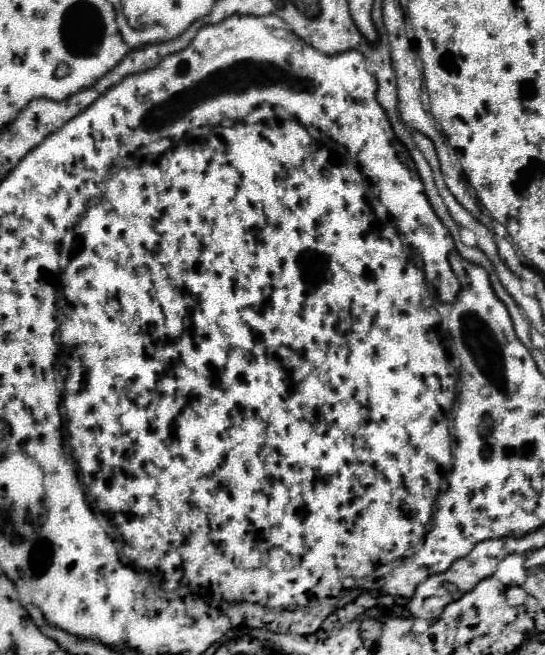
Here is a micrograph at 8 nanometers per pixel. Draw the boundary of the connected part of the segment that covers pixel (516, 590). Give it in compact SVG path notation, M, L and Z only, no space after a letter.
M499 580L501 588L503 588L503 594L505 594L505 602L507 606L511 608L521 608L521 606L527 606L527 590L523 588L523 584L513 584L513 586L505 586L501 580Z

